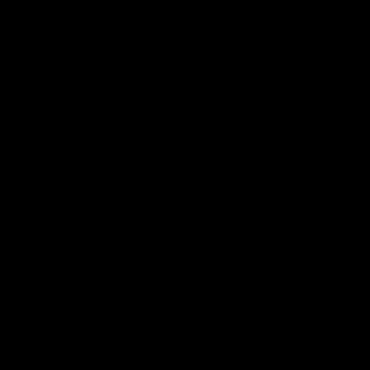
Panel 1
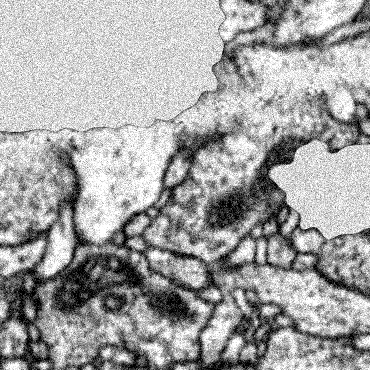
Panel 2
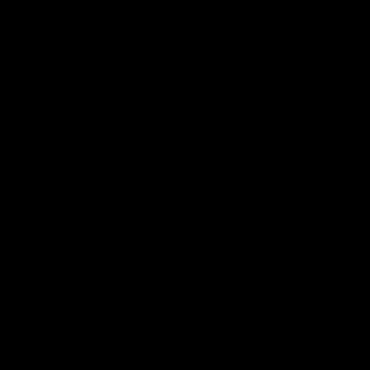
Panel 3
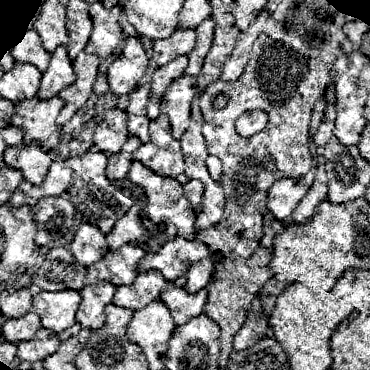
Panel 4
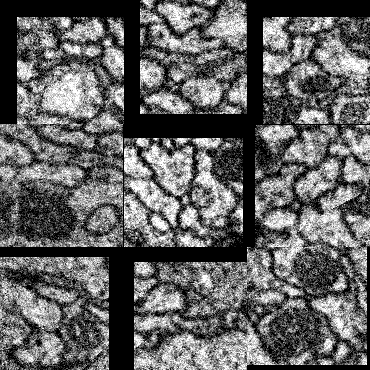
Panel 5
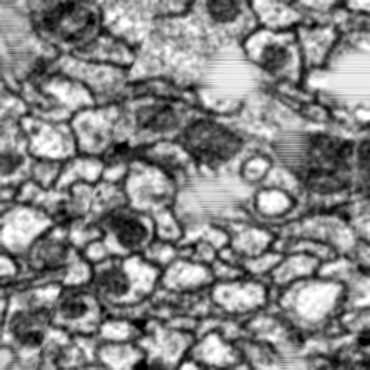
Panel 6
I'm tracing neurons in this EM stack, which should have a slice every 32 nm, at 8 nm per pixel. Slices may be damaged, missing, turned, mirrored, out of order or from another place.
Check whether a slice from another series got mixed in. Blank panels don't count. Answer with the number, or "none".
2

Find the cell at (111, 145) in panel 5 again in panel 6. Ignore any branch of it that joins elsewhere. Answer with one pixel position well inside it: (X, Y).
(248, 239)

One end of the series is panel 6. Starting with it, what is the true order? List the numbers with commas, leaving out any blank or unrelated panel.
6, 4, 5

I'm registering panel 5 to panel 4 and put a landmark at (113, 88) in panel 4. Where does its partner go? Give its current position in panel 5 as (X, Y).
(164, 71)

